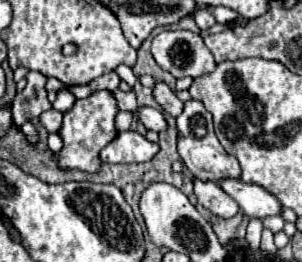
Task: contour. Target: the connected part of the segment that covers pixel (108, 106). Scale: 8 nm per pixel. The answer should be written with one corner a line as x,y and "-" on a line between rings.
94,91
86,99
76,99
74,107
64,113
64,121
58,131
64,141
64,147
56,153
58,167
62,171
80,169
86,173
98,173
98,169
102,167
100,151
118,135
116,115
118,115
118,101
110,91

